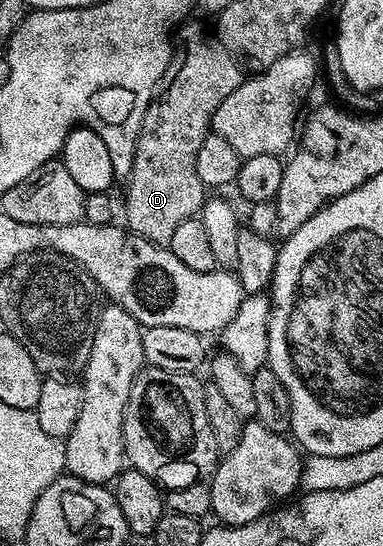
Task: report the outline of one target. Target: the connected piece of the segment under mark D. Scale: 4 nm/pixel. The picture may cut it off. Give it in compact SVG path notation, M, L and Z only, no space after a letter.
M190 20L177 31L176 42L182 45L182 51L175 53L166 70L166 77L160 83L160 89L154 95L154 101L146 110L140 128L140 136L134 153L134 171L125 179L126 220L129 233L138 234L144 240L156 246L169 247L172 236L179 224L195 217L207 201L208 187L201 182L196 172L196 156L206 135L211 133L216 108L244 80L244 73L238 65L239 59L230 53L221 40L210 34L200 23Z

